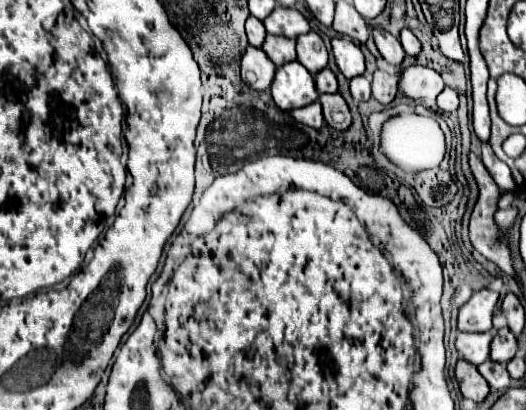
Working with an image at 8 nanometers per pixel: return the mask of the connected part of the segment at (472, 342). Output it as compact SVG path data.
M459 333L455 339L455 347L461 359L477 367L489 359L491 339L493 339L491 333Z

